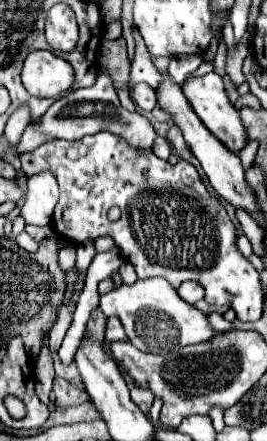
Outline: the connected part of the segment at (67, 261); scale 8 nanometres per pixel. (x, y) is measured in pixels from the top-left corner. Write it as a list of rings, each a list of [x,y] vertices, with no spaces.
[[[74,247],[63,248],[59,251],[59,265],[66,271],[75,266],[76,249]]]

